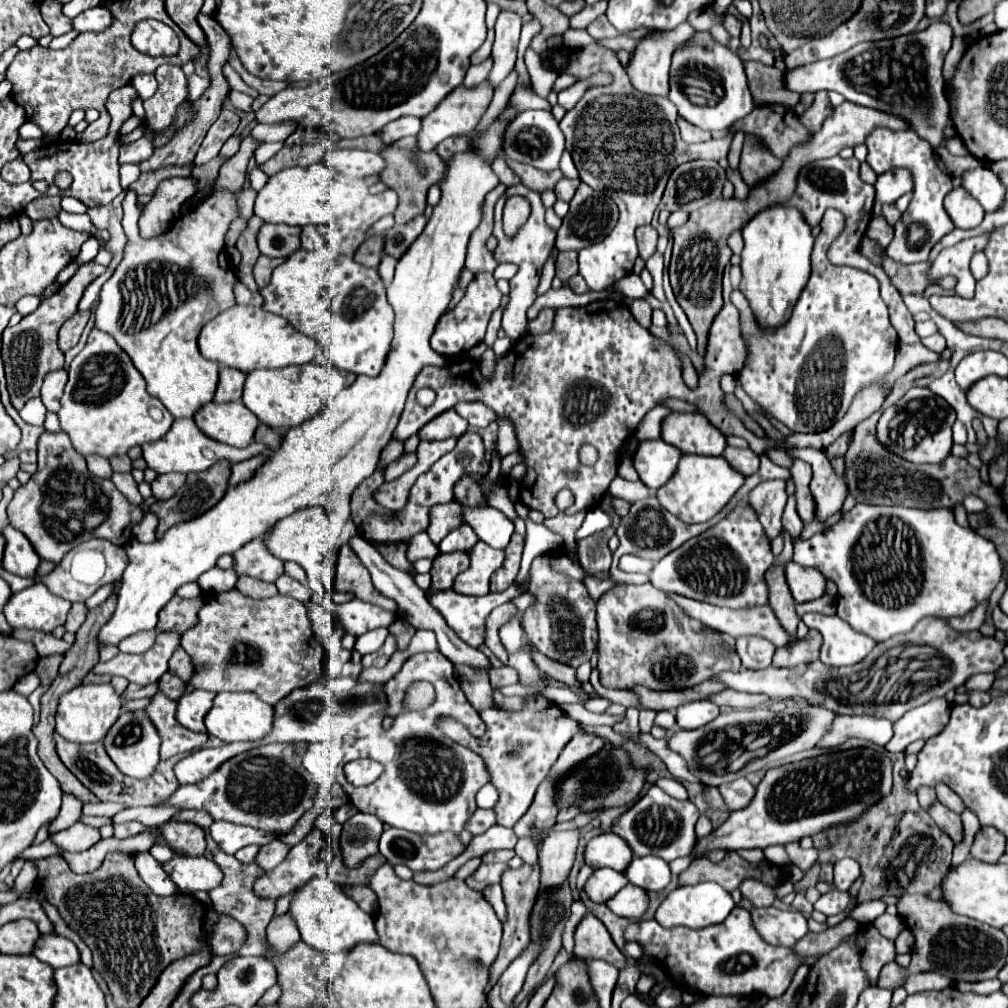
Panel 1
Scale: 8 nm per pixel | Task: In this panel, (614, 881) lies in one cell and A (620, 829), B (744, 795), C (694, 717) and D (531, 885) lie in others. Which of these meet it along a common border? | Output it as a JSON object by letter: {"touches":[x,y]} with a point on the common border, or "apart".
{"A":"apart","B":"apart","C":"apart","D":"apart"}

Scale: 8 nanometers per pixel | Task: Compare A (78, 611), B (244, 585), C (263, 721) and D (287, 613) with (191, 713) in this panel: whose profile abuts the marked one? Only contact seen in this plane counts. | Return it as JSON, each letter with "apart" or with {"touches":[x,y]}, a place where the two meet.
{"A":"apart","B":"apart","C":{"touches":[207,713]},"D":{"touches":[205,690]}}

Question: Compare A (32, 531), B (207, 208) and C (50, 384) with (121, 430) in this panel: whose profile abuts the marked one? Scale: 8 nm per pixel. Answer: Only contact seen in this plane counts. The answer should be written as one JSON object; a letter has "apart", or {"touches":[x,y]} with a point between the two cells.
{"A":{"touches":[72,444]},"B":{"touches":[136,369]},"C":{"touches":[63,393]}}

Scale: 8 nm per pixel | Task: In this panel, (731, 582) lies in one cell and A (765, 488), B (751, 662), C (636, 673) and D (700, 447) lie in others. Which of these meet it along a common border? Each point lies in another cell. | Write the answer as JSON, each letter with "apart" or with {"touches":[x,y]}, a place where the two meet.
{"A":{"touches":[758,518]},"B":"apart","C":{"touches":[656,587]},"D":"apart"}

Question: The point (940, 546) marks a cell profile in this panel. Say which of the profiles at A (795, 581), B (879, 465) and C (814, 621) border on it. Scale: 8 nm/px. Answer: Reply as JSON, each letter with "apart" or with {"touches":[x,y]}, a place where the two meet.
{"A":{"touches":[810,567]},"B":{"touches":[906,506]},"C":{"touches":[855,629]}}

